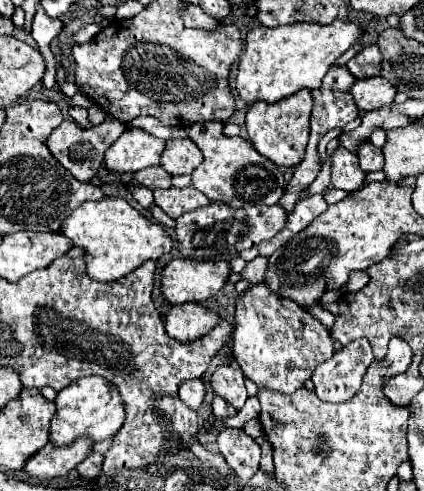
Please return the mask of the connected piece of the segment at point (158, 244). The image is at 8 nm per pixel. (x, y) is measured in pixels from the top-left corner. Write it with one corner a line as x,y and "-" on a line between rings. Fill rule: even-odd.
105,197
103,201
83,203
63,221
61,231
77,247
85,249
87,273
95,281
117,281
141,267
145,261
157,261
173,247
173,239
159,223
143,217
121,197

